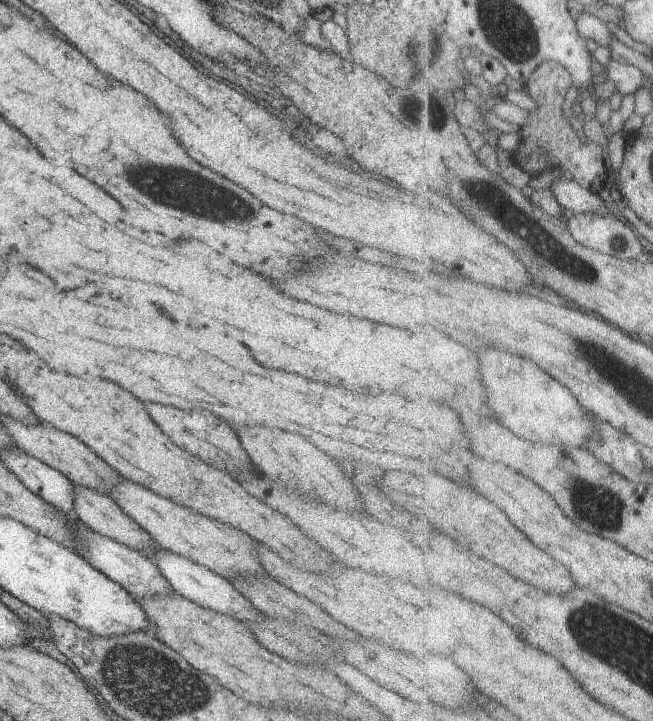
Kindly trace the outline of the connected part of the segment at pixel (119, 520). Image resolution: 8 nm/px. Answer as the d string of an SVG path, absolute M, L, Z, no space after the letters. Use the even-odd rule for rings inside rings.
M73 484L73 486L74 500L76 500L74 502L74 515L94 532L98 532L102 536L108 536L108 538L112 538L112 540L136 550L136 552L145 557L150 557L159 549L155 539L146 530L142 530L111 497L104 496L100 492L96 492L96 490L90 490L90 488L84 488L84 486L78 486L77 484Z

